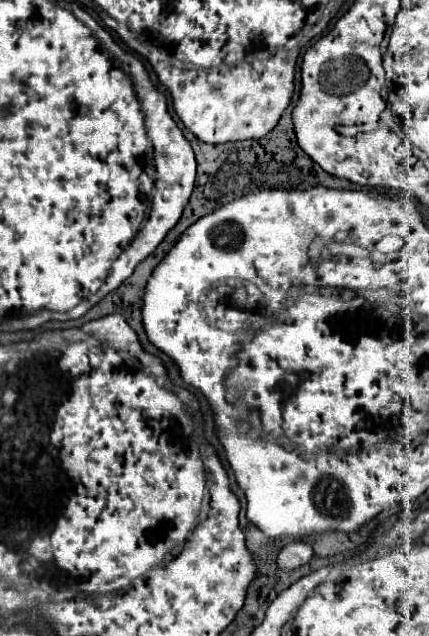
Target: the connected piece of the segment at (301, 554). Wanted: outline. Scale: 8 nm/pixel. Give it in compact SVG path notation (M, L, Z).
M293 541L287 543L281 553L277 555L277 565L283 569L295 569L305 565L313 557L313 547L307 541Z

